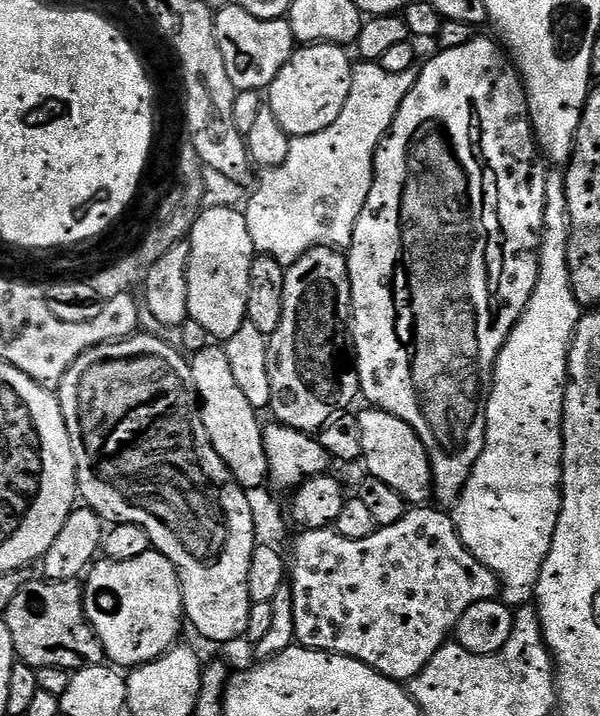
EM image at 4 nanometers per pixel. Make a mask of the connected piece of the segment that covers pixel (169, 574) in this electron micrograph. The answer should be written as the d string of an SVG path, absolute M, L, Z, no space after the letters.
M149 550L142 558L130 558L130 562L97 559L82 587L84 612L113 665L134 669L156 660L179 641L180 627L186 624L184 599L176 568L161 552Z

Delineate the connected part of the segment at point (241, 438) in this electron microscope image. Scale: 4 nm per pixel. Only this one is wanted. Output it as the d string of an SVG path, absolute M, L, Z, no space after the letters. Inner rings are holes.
M210 346L206 350L191 353L192 377L196 395L200 397L206 434L218 450L218 458L226 462L230 474L246 490L260 488L269 483L268 459L264 449L264 428L258 410L246 402L246 397L230 370L230 358L226 358L223 347ZM217 347L217 348L216 348Z

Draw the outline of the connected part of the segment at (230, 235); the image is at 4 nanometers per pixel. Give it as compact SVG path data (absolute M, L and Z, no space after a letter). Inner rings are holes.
M235 207L231 208L204 208L200 216L194 222L192 233L188 235L186 241L188 249L190 250L190 262L188 263L188 315L194 322L199 324L208 331L209 337L218 339L220 342L227 342L234 334L238 334L238 330L246 323L248 319L248 311L246 310L246 298L250 294L250 266L252 265L252 257L257 255L254 242L250 242L250 230L246 226L246 218L243 211L237 210Z

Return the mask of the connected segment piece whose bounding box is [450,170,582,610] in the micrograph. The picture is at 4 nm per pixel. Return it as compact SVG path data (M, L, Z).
M556 170L549 171L546 177L538 282L530 294L526 310L522 310L496 356L484 405L484 449L450 512L460 541L478 562L482 562L482 566L499 578L502 599L513 610L533 603L538 574L546 554L550 554L550 542L558 526L560 483L564 473L564 395L568 389L568 351L572 349L572 333L576 331L582 315L582 305L576 301L568 269L570 218L564 177Z

